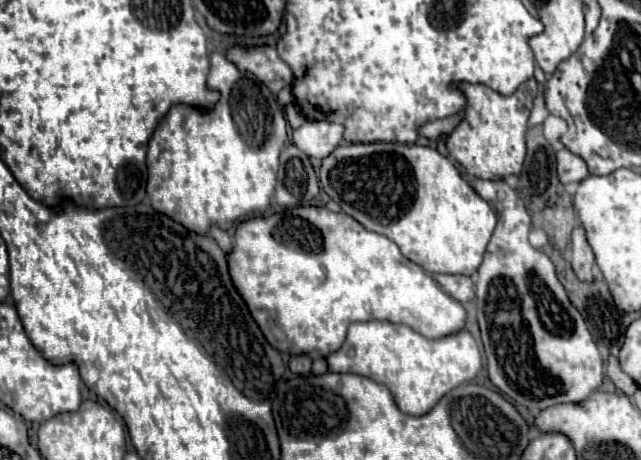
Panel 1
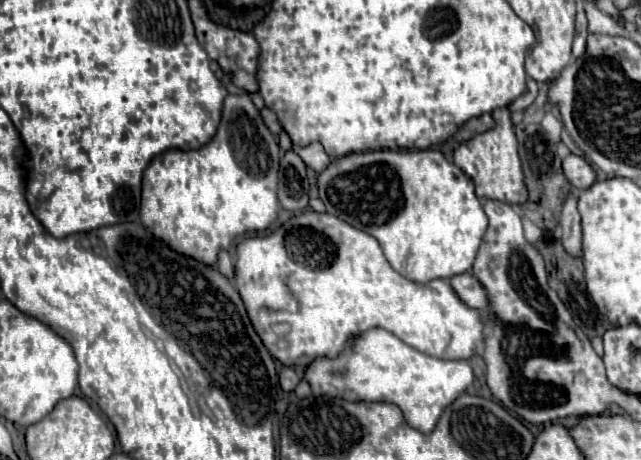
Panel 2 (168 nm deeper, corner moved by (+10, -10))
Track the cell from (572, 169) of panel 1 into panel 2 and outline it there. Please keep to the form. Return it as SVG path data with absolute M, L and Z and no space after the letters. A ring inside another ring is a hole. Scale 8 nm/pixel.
M568 155L562 163L564 167L564 175L568 177L568 181L572 183L572 187L584 191L588 187L592 187L596 183L596 173L590 167L590 163L584 157L578 155Z

